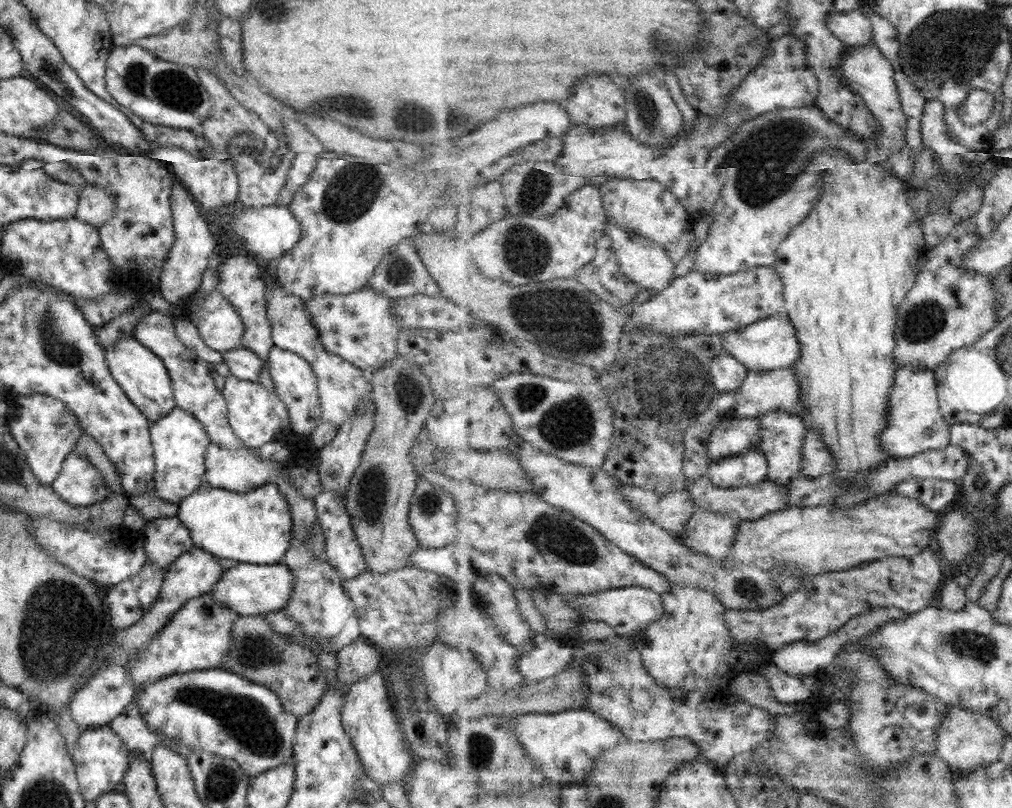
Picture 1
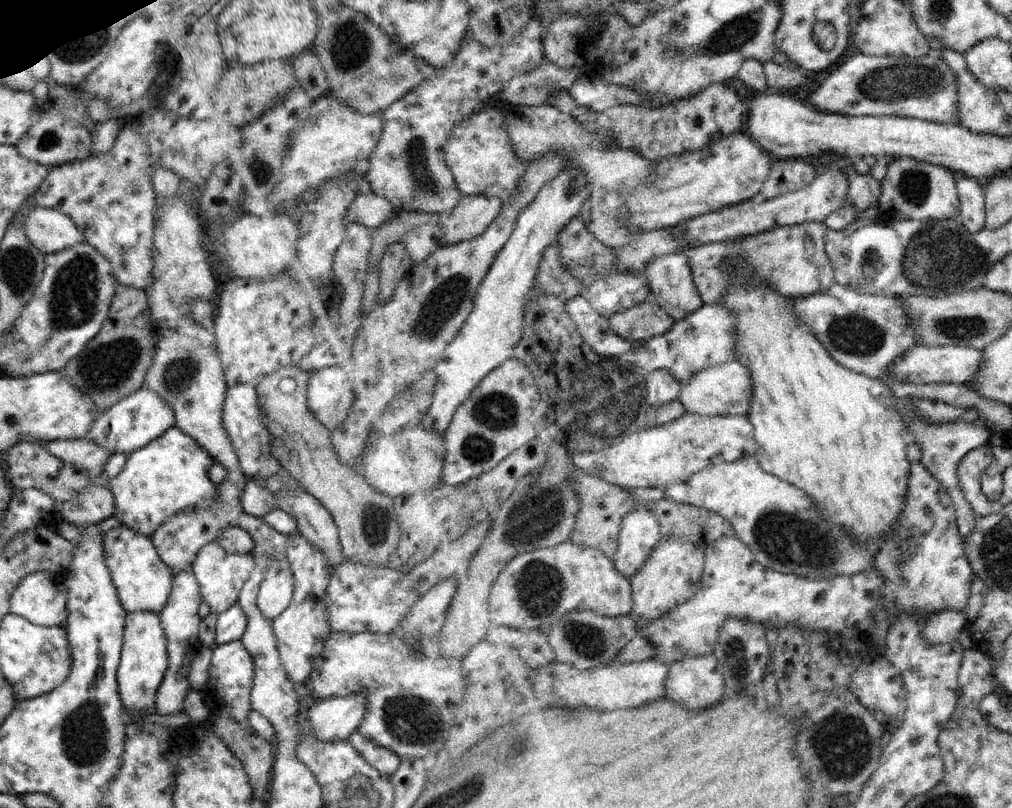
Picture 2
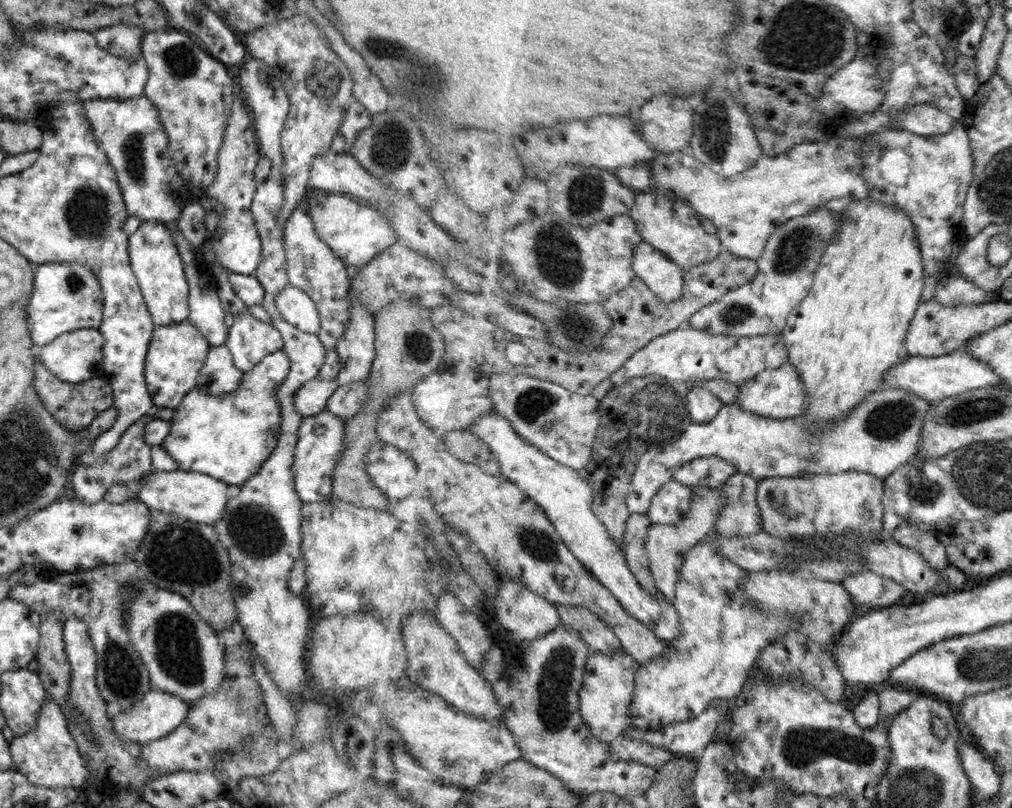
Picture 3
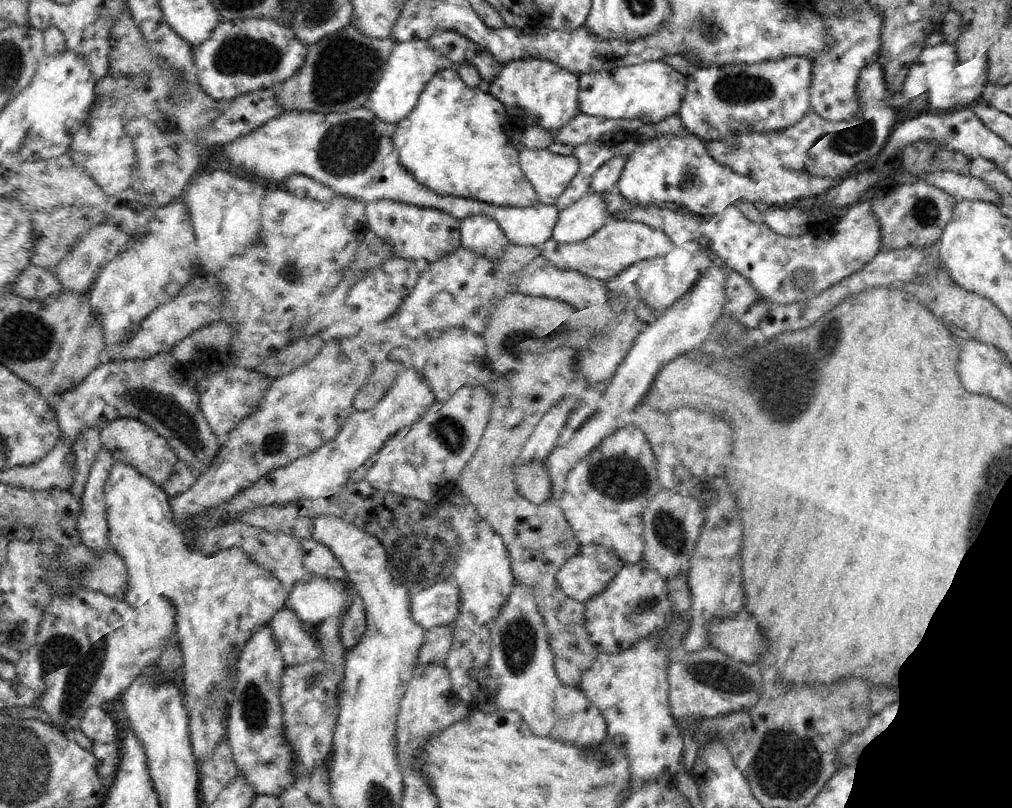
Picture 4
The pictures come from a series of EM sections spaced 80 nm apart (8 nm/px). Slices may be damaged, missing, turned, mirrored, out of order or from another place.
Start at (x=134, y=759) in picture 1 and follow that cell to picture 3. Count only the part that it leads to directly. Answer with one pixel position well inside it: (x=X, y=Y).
(x=48, y=757)

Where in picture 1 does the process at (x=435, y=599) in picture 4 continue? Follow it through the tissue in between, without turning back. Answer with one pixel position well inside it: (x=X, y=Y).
(x=728, y=373)

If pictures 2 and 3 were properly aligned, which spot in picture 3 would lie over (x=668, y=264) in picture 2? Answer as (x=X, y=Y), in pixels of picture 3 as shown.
(x=732, y=524)

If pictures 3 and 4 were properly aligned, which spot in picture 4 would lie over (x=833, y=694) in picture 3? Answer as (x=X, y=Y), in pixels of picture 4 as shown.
(x=128, y=691)

